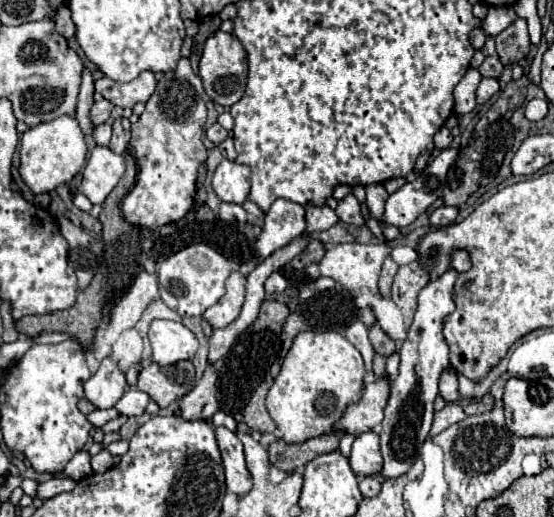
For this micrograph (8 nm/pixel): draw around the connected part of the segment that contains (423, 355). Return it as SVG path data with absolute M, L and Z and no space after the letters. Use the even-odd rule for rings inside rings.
M449 269L435 281L429 281L421 293L415 311L415 319L409 327L409 335L399 351L401 365L399 377L393 383L385 417L381 423L381 453L383 453L383 469L381 477L399 477L411 469L411 465L419 459L419 451L423 441L427 439L429 427L433 423L433 401L437 397L439 375L449 365L449 347L443 337L443 317L453 311L453 285L457 279L457 271Z

